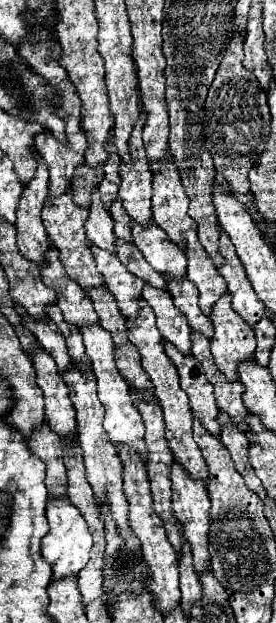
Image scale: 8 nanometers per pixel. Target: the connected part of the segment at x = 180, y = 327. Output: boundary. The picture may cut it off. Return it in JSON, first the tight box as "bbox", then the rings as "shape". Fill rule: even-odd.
{"bbox":[142,285,192,355],"shape":[[[146,285],[142,291],[142,299],[154,309],[156,323],[158,323],[162,337],[166,341],[170,341],[184,355],[190,355],[190,333],[192,333],[192,329],[190,329],[186,317],[182,317],[182,313],[170,301],[170,293]]]}

